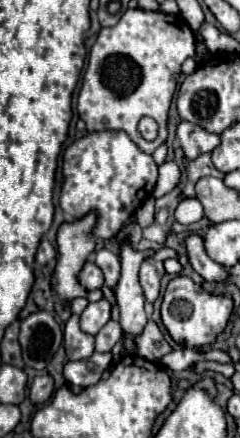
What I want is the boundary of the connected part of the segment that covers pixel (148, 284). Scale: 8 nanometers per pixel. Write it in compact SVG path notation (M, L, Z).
M143 261L141 271L139 271L139 279L141 279L141 287L143 287L143 293L145 293L145 299L153 303L159 297L161 277L157 275L157 271L155 271L151 261Z

